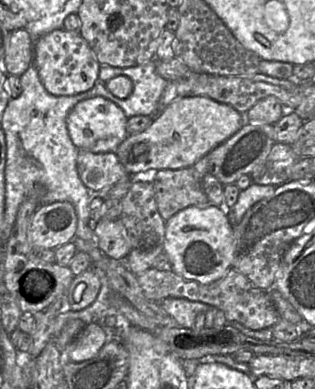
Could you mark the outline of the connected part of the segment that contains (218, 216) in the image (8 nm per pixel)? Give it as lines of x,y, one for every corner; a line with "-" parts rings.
207,203
177,212
165,222
163,252
169,259
171,270
186,280
208,284
223,277
232,268
234,254
234,228
228,220
226,209

